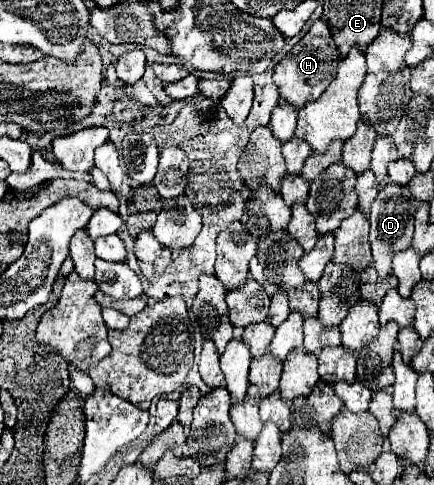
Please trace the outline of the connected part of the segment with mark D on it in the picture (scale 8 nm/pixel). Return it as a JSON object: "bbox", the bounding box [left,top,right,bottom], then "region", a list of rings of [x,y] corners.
{"bbox":[370,179,418,275],"region":[[[390,179],[384,181],[378,197],[374,199],[370,207],[370,245],[372,245],[372,257],[374,267],[380,271],[380,275],[388,275],[392,271],[392,255],[400,251],[400,247],[408,247],[414,233],[414,213],[416,213],[418,201],[412,197],[408,185],[396,185]]]}

